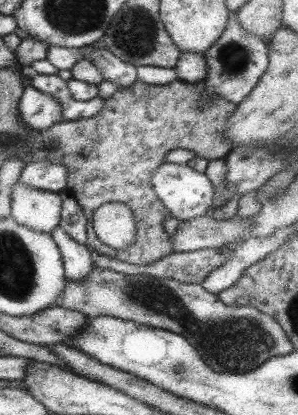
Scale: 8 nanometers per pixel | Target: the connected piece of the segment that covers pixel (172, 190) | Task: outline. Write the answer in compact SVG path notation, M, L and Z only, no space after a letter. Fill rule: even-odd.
M163 163L152 174L151 183L158 200L176 220L186 221L209 214L214 194L212 184L204 173L198 173L186 165Z

